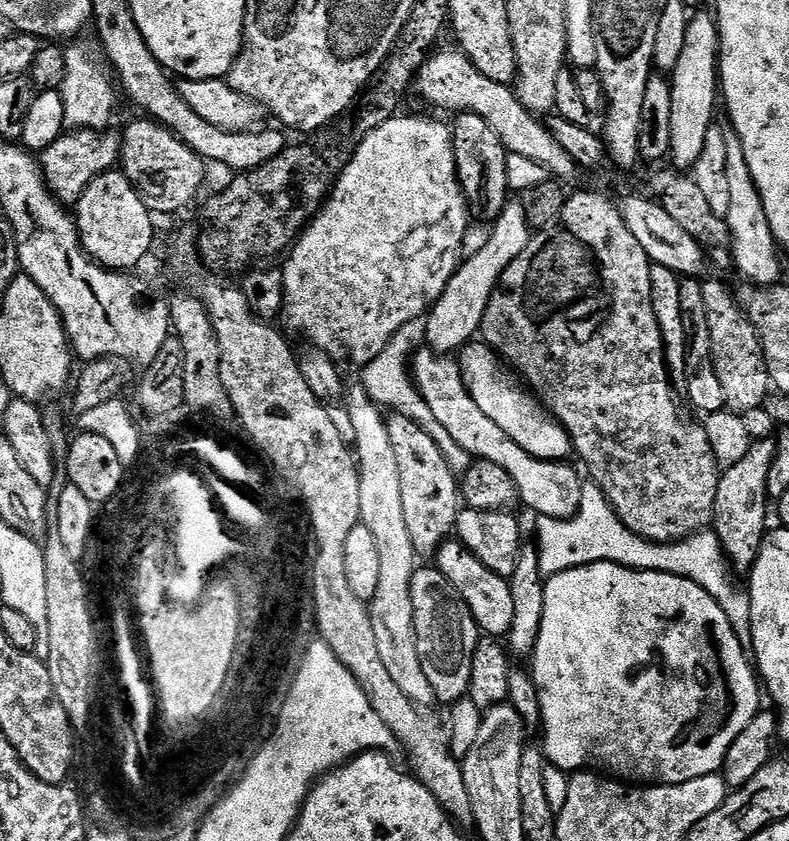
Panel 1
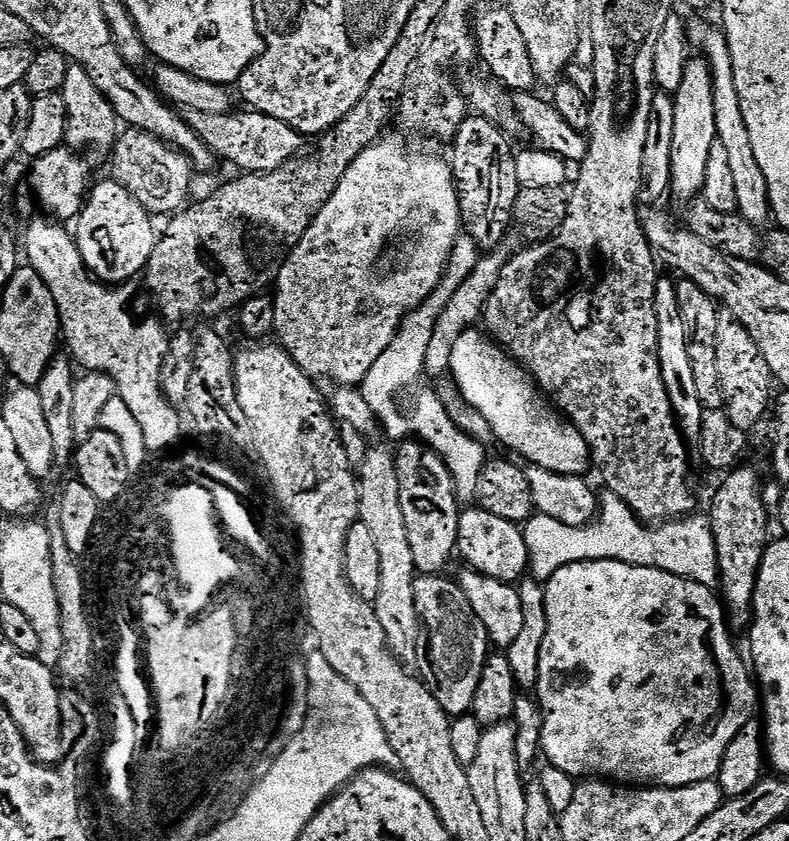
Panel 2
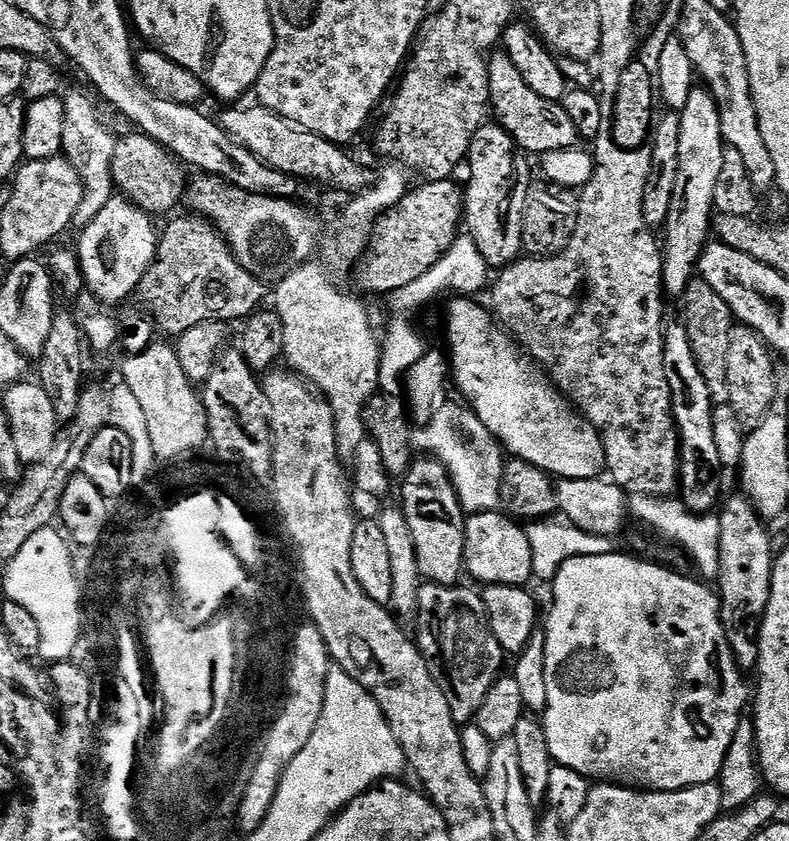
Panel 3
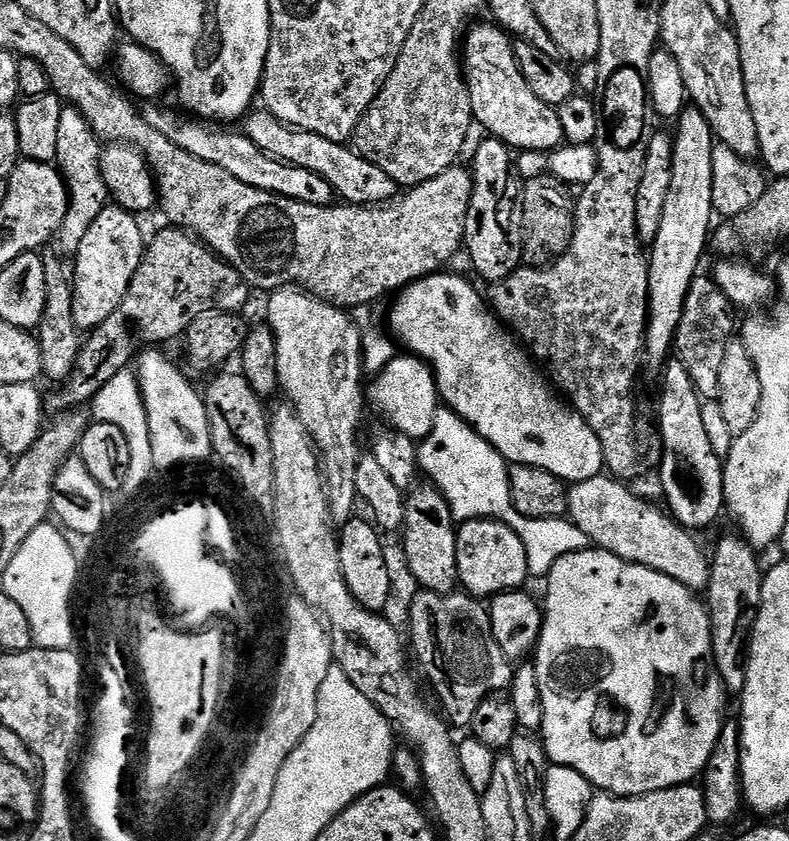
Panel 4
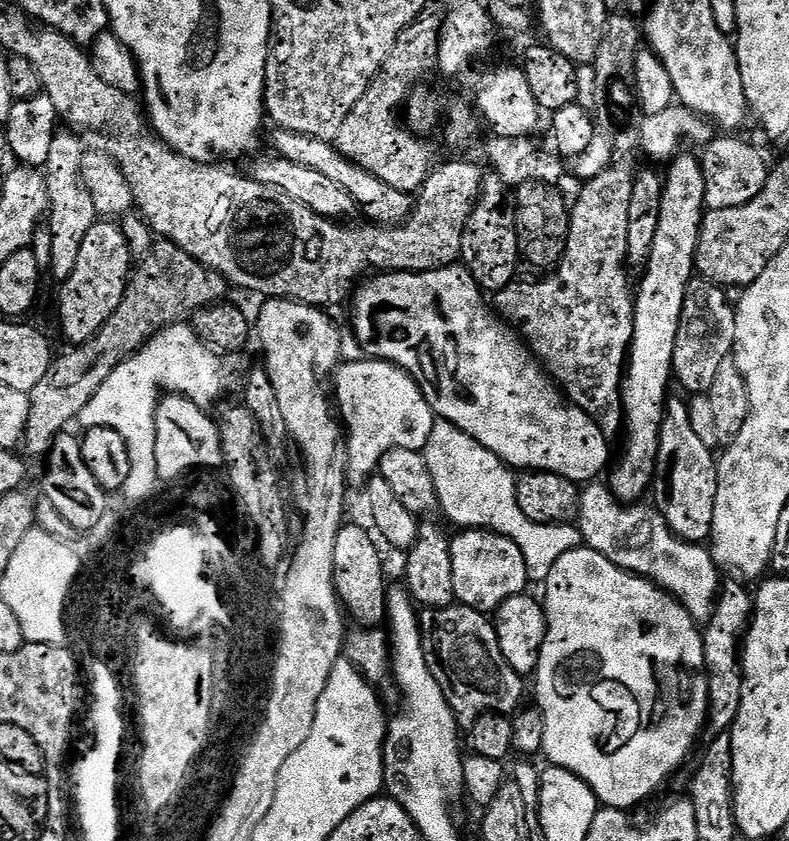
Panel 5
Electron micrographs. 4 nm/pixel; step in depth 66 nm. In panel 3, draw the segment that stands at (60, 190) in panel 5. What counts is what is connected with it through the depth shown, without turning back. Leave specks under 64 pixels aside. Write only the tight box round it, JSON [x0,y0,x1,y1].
[62,92,117,230]

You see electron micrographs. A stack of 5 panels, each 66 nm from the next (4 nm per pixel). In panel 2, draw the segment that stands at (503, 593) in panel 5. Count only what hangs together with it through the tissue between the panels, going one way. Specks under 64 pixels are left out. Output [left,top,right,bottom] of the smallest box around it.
[456,506,529,585]

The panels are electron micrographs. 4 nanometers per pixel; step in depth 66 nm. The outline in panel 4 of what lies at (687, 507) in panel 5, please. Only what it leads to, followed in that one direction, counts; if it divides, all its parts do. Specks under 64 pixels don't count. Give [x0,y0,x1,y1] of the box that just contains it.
[660,359,725,530]

